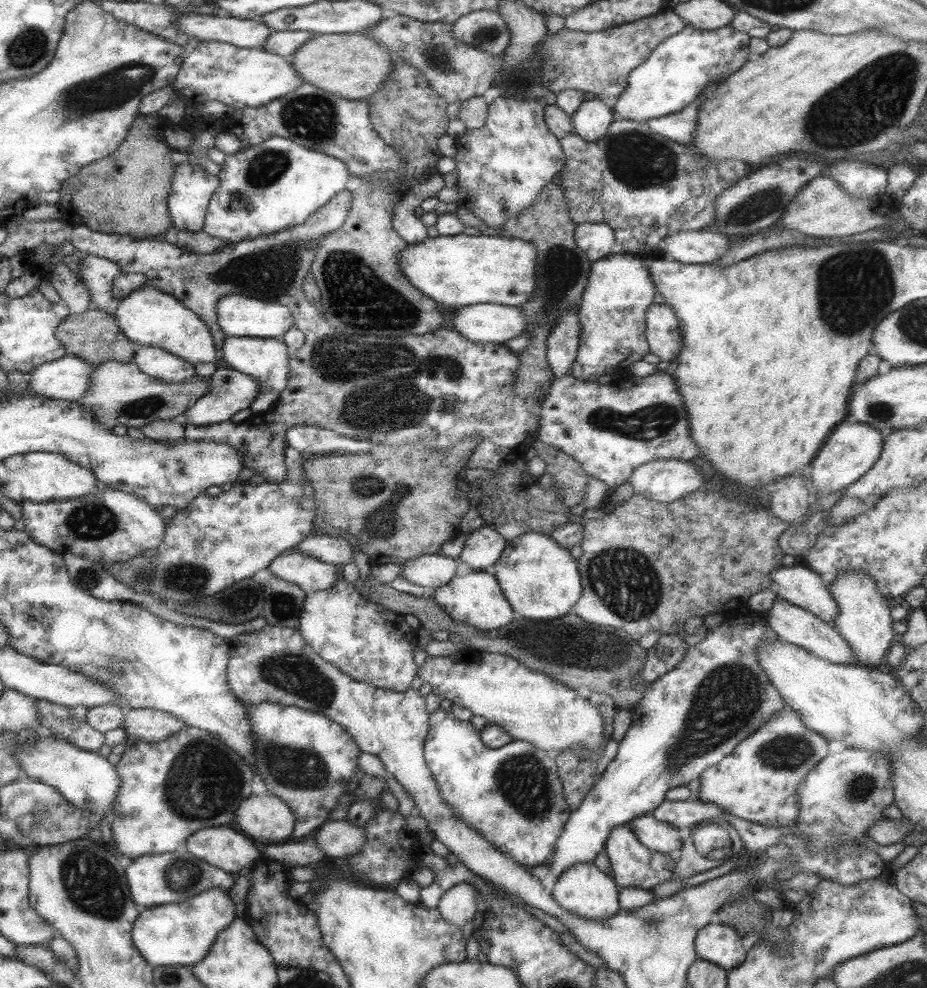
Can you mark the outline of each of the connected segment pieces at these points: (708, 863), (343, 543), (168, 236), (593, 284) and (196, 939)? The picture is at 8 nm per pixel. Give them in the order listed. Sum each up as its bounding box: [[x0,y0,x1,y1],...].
[[671,828,727,882],[297,535,356,566],[159,225,233,254],[570,250,656,380],[132,888,236,966]]

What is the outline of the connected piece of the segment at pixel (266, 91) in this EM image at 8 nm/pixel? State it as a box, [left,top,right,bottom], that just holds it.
[173,41,303,108]

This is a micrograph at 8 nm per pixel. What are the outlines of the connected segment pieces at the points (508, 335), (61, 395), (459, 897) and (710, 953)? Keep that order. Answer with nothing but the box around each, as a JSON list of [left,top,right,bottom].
[[448,304,526,344],[29,354,94,401],[437,883,478,928],[695,920,747,972]]

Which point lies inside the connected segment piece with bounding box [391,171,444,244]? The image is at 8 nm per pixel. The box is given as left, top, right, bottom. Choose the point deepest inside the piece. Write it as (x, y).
(406, 221)

